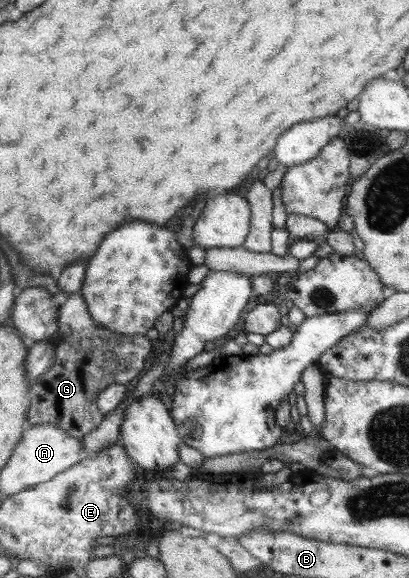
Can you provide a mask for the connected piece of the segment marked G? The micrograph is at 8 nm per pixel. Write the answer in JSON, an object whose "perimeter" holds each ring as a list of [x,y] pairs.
{"perimeter":[[[81,292],[70,295],[59,310],[59,330],[52,341],[57,353],[56,364],[39,379],[30,382],[29,422],[35,425],[49,423],[81,439],[99,428],[106,418],[95,406],[98,396],[108,386],[127,384],[135,378],[145,366],[151,344],[143,334],[124,335],[105,325],[97,325]]]}

